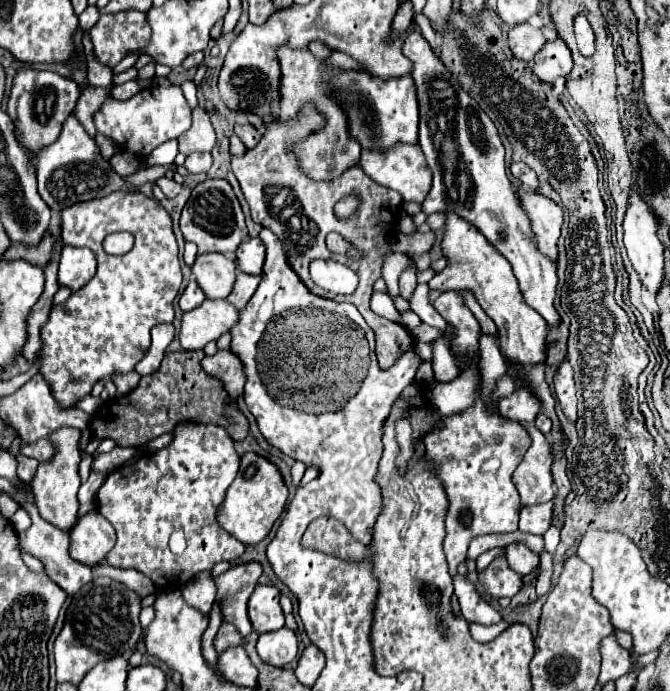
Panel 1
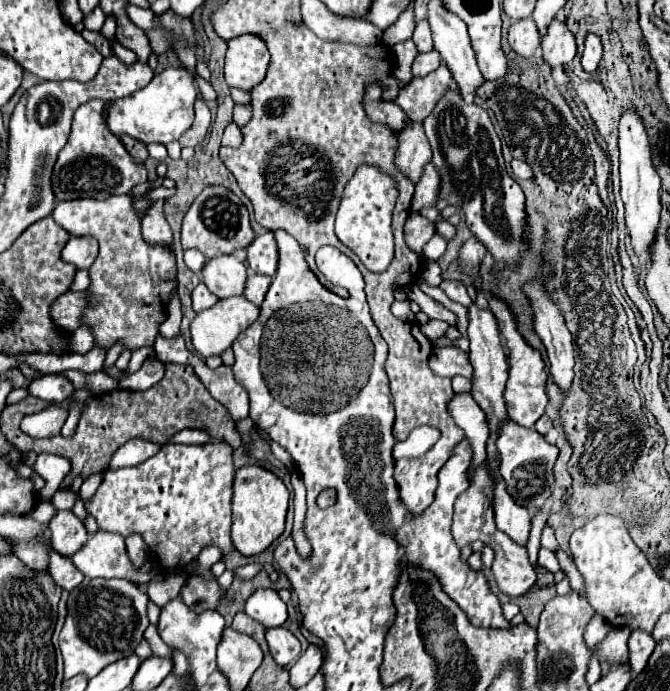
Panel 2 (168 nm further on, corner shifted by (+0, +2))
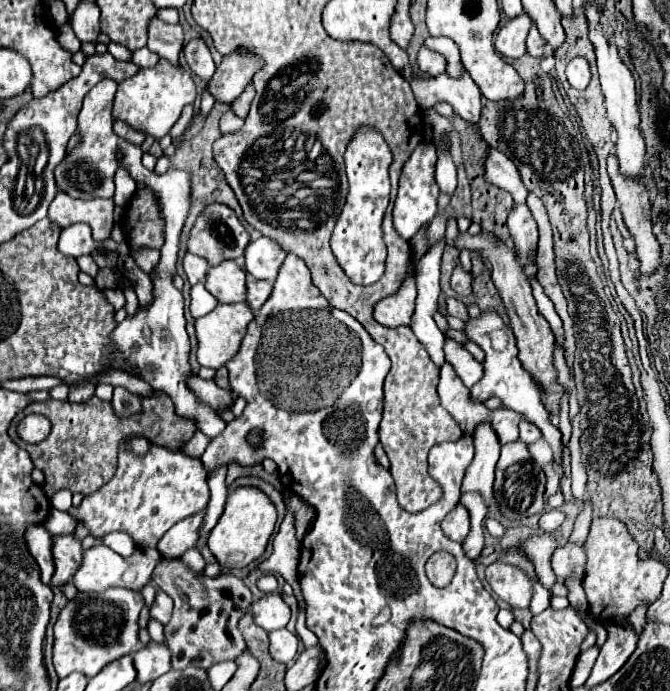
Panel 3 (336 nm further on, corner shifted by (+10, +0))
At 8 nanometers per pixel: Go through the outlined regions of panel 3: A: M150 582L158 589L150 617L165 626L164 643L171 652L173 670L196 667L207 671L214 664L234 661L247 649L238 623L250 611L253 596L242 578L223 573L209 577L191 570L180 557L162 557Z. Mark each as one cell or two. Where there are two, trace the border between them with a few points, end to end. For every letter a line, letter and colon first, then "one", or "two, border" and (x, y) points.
A: two, border (158, 590), (162, 589), (173, 603), (171, 617), (164, 625)

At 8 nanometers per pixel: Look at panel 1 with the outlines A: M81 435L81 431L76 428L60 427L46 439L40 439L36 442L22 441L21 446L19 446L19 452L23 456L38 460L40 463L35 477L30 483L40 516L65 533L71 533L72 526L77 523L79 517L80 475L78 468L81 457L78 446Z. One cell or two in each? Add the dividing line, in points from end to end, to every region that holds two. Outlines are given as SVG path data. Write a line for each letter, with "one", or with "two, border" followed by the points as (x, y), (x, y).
A: two, border (47, 438), (51, 440), (55, 452), (49, 460), (40, 463)

